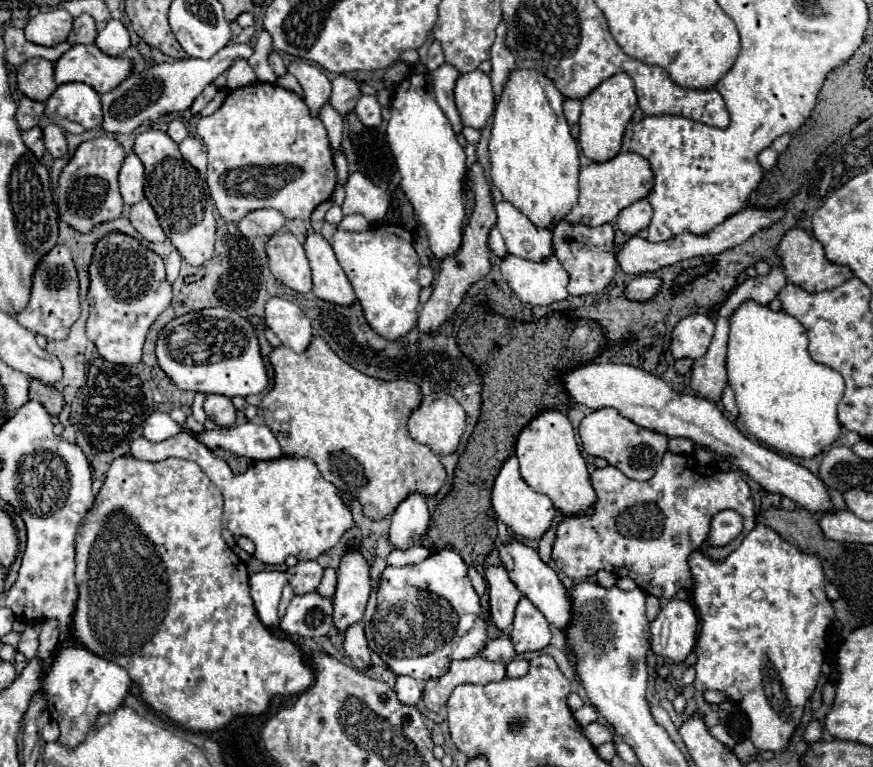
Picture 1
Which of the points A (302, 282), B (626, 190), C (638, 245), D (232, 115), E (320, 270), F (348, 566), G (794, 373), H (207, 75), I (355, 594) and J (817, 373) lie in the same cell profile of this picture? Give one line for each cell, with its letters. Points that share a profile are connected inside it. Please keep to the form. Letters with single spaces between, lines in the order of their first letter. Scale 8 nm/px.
A
B
C
D
E
F I
G J
H

